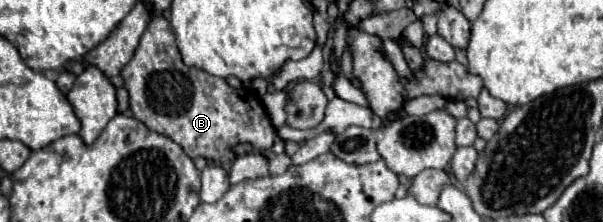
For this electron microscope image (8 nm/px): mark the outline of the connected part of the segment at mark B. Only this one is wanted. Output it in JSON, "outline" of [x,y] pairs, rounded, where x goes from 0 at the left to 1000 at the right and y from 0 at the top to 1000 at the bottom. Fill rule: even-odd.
{"outline":[[[255,77],[245,104],[229,221],[222,230],[222,257],[202,311],[199,338],[206,356],[206,392],[216,419],[219,518],[229,545],[235,545],[245,581],[295,644],[305,671],[305,689],[318,716],[338,707],[338,716],[345,716],[345,734],[378,743],[381,725],[391,716],[391,689],[385,671],[398,644],[415,644],[421,662],[421,680],[448,671],[454,644],[454,617],[458,617],[454,572],[438,500],[438,473],[425,437],[425,419],[415,401],[405,401],[405,392],[385,401],[368,347],[352,347],[348,329],[342,329],[335,311],[305,293],[299,239],[295,239],[295,212],[289,194],[289,140],[272,77]]]}

